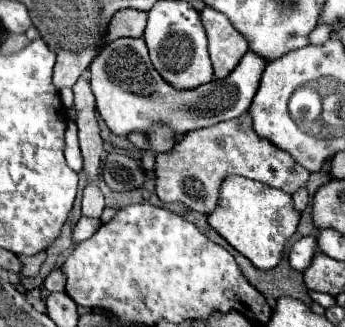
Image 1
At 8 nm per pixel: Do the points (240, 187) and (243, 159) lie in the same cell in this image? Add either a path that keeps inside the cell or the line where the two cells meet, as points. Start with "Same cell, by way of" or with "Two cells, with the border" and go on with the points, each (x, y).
Two cells, with the border (207, 217), (218, 207), (222, 184), (230, 176), (243, 176), (250, 180), (257, 180), (292, 195)

